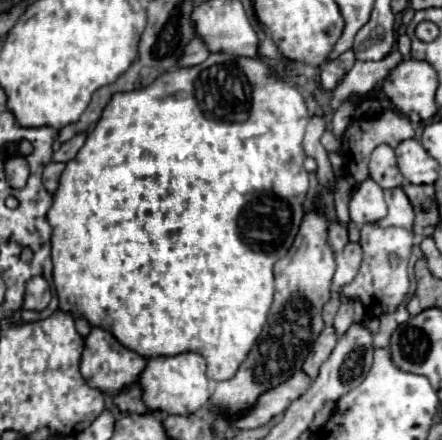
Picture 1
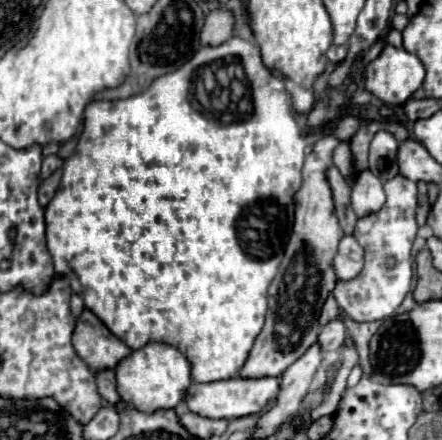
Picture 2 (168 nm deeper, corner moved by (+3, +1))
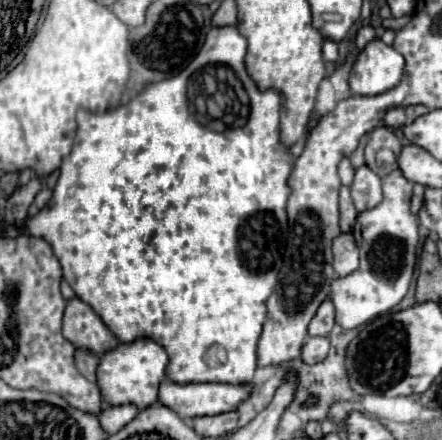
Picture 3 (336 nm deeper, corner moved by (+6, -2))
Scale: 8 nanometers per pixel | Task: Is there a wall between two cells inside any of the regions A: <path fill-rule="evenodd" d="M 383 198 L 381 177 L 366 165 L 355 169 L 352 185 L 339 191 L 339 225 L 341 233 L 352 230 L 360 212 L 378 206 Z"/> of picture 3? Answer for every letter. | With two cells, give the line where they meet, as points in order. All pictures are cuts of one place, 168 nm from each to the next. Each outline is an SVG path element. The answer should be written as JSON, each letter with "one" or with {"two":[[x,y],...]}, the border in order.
{"A":{"two":[[349,186],[351,200],[358,213]]}}

